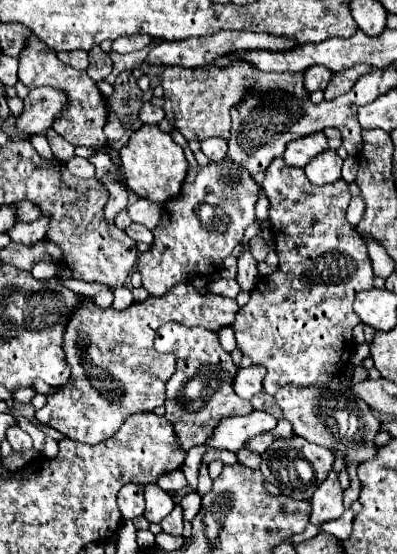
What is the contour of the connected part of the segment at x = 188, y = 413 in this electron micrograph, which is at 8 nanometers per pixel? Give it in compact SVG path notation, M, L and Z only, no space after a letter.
M167 323L159 327L155 337L155 349L177 355L177 371L167 383L165 417L179 435L179 445L187 451L211 437L215 425L229 415L247 415L253 411L251 403L239 399L231 387L237 367L231 355L221 347L217 333L205 329L191 329L179 323Z

